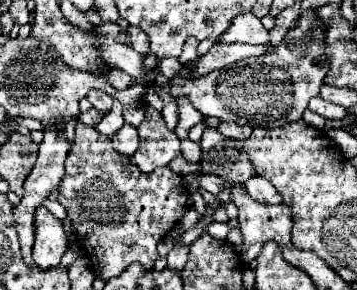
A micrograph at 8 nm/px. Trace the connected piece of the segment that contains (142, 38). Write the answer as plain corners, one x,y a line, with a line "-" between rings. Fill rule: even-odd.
129,27
129,29
127,29
127,35
129,35
131,45
133,45
135,51
139,51
141,55
145,55
145,53
149,51
149,39
147,39
147,35
145,35
141,29

